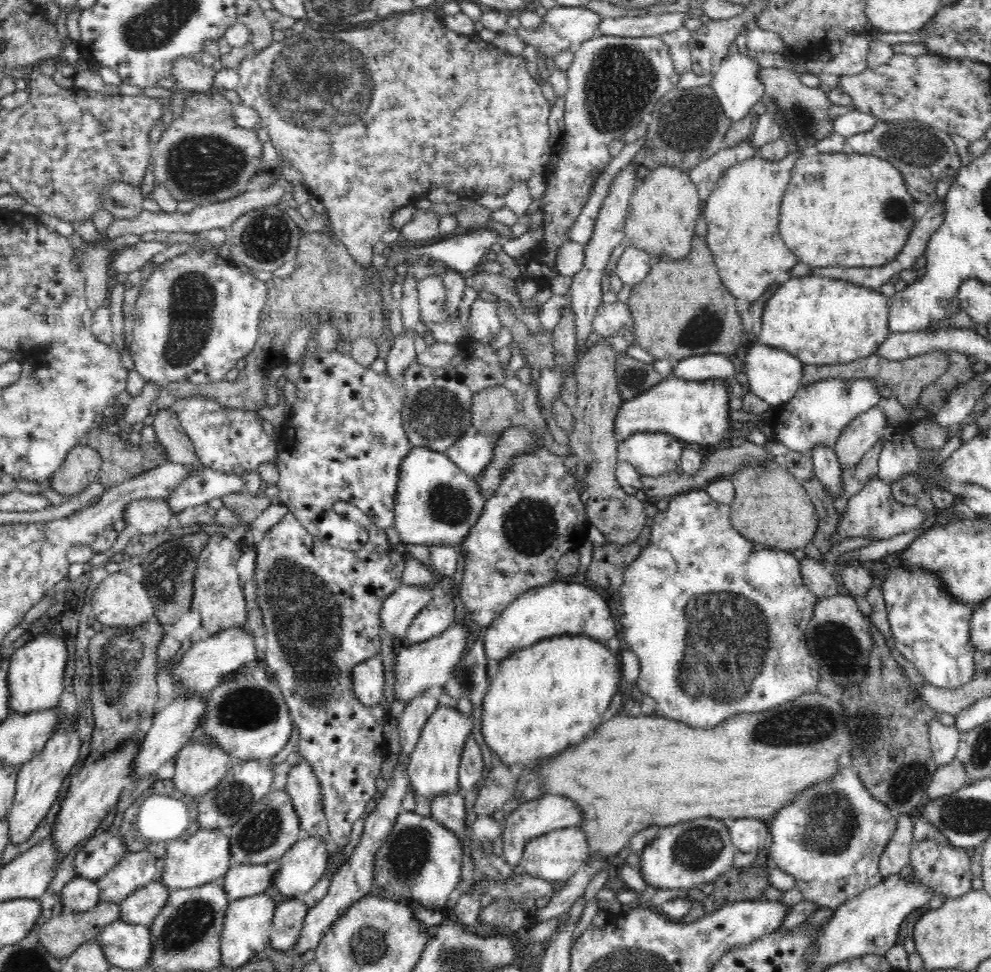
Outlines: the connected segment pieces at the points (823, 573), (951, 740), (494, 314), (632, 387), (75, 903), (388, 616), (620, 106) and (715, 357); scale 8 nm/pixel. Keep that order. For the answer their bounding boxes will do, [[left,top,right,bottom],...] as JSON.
[[799,556,839,599],[928,714,960,766],[469,296,503,344],[618,358,664,398],[61,876,100,914],[381,585,433,643],[529,34,680,271],[672,353,734,383]]

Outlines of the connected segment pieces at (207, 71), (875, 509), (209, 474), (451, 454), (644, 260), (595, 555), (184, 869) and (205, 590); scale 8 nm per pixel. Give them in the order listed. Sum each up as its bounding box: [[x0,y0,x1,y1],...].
[[169,56,216,94],[831,476,930,544],[166,468,246,514],[445,432,498,478],[615,245,650,287],[585,527,651,594],[161,828,231,891],[191,533,246,635]]

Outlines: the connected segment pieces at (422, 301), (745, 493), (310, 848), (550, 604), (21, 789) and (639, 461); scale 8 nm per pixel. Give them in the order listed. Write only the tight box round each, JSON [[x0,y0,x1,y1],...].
[[418,275,448,323],[729,464,819,552],[272,835,331,898],[483,582,618,660],[6,724,82,844],[617,432,682,476]]

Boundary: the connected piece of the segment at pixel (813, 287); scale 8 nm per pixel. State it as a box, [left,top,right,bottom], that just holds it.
[757,275,890,365]

